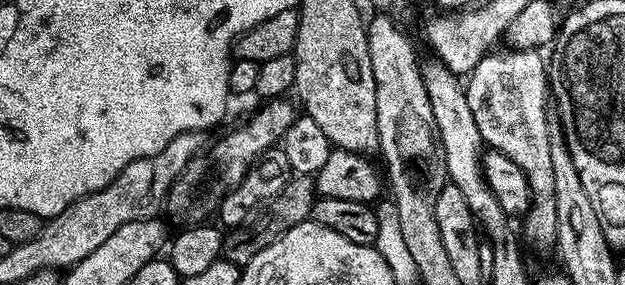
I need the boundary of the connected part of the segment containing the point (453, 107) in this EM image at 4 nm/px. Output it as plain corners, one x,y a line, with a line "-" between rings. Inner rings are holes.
432,59
429,65
427,63
423,74
426,95
434,111
434,123
438,123
438,135
444,148
449,182
454,187
458,187
458,191
462,191
468,205
476,205
476,209
484,209
484,205
492,201
494,191
490,191
488,181
484,178
482,158
486,146
480,137
478,123
474,123
474,111
470,111
465,82
436,59

